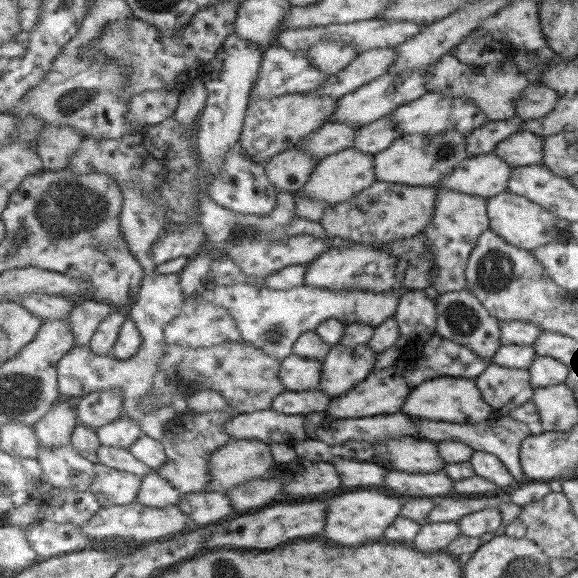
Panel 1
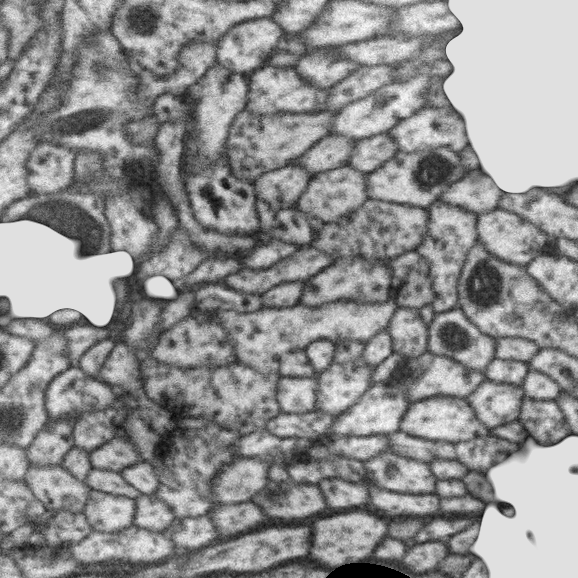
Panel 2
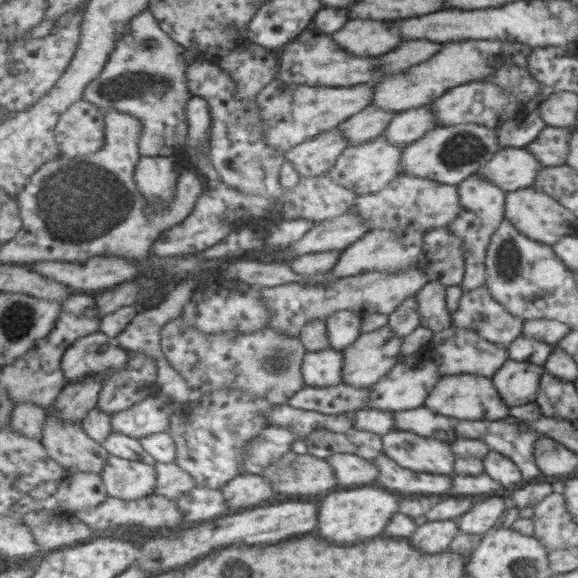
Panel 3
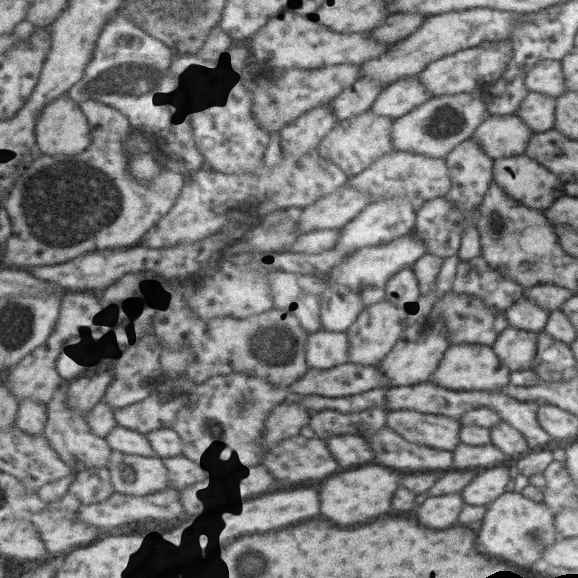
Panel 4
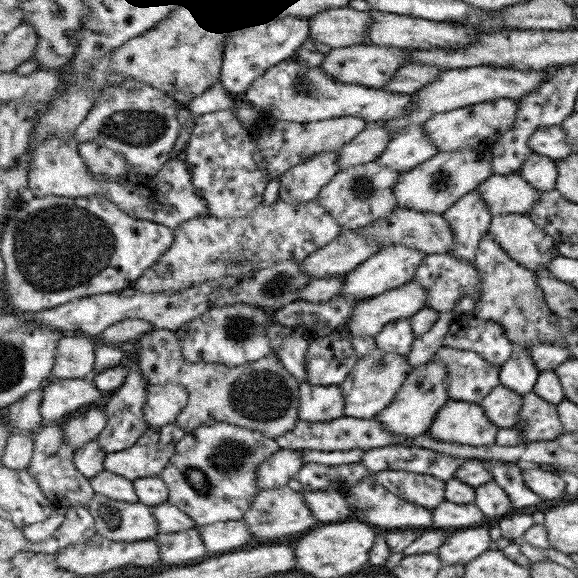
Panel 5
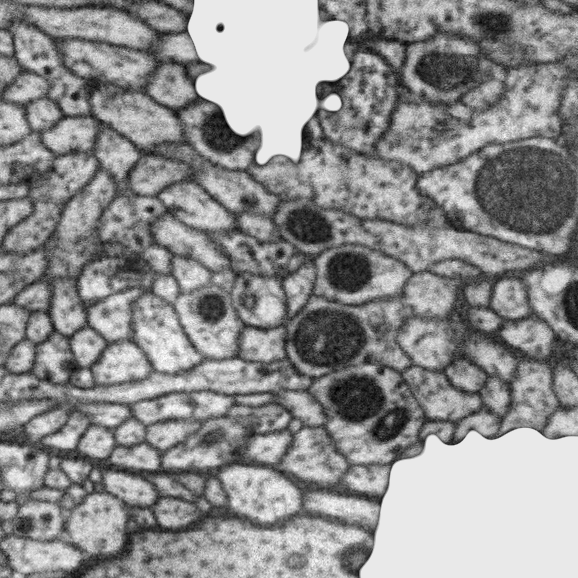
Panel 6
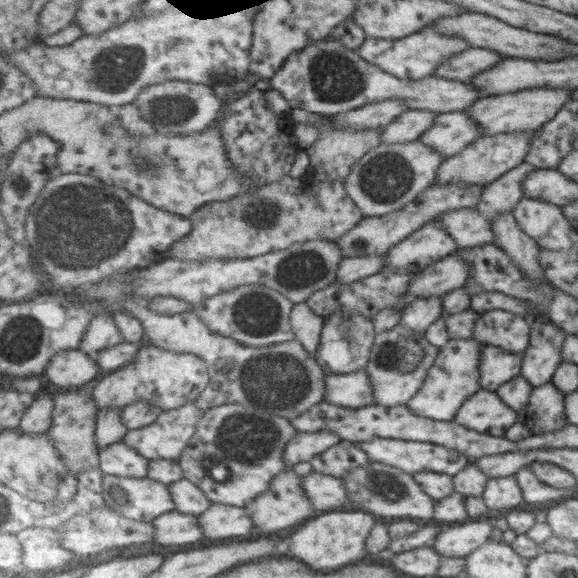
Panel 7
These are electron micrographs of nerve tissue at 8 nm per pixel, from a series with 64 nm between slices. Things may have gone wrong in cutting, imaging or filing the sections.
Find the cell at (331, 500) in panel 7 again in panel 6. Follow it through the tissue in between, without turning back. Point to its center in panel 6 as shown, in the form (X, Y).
(266, 449)

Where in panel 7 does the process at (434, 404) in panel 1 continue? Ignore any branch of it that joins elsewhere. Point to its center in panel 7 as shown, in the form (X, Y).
(486, 412)

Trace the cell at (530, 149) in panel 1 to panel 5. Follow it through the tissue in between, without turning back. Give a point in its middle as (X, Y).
(543, 172)

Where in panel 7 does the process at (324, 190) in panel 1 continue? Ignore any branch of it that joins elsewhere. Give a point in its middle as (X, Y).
(385, 180)

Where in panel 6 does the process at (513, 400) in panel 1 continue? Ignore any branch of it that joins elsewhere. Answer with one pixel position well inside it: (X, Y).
(84, 344)

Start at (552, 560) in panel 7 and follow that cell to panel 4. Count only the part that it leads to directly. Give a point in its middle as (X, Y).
(570, 523)

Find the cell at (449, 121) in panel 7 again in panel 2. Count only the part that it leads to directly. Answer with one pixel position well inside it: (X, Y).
(371, 154)

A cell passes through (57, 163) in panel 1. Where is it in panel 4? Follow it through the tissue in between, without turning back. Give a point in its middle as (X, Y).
(64, 129)

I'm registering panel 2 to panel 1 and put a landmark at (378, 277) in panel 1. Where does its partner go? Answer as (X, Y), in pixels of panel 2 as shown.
(368, 298)

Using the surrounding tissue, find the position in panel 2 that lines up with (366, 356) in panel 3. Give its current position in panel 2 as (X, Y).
(344, 380)

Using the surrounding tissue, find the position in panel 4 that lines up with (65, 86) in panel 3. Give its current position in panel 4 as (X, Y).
(44, 90)

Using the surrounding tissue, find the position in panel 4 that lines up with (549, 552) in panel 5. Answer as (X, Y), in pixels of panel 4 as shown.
(565, 489)

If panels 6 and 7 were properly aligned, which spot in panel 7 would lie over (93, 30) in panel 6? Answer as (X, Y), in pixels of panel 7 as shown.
(522, 82)

